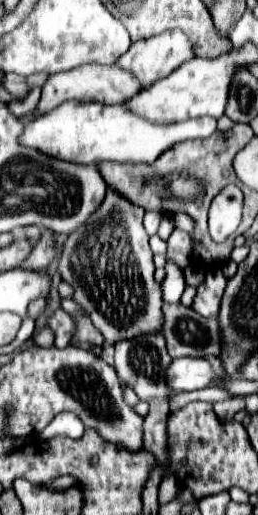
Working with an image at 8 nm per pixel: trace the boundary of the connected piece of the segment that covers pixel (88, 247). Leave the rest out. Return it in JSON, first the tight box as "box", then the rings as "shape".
{"box":[58,187,162,343],"shape":[[[108,187],[102,205],[90,215],[90,221],[68,235],[58,259],[58,273],[74,289],[72,299],[84,309],[108,343],[134,339],[146,333],[162,333],[162,287],[154,279],[154,261],[148,247],[148,235],[142,227],[142,217],[142,207],[126,201],[116,189]]]}

